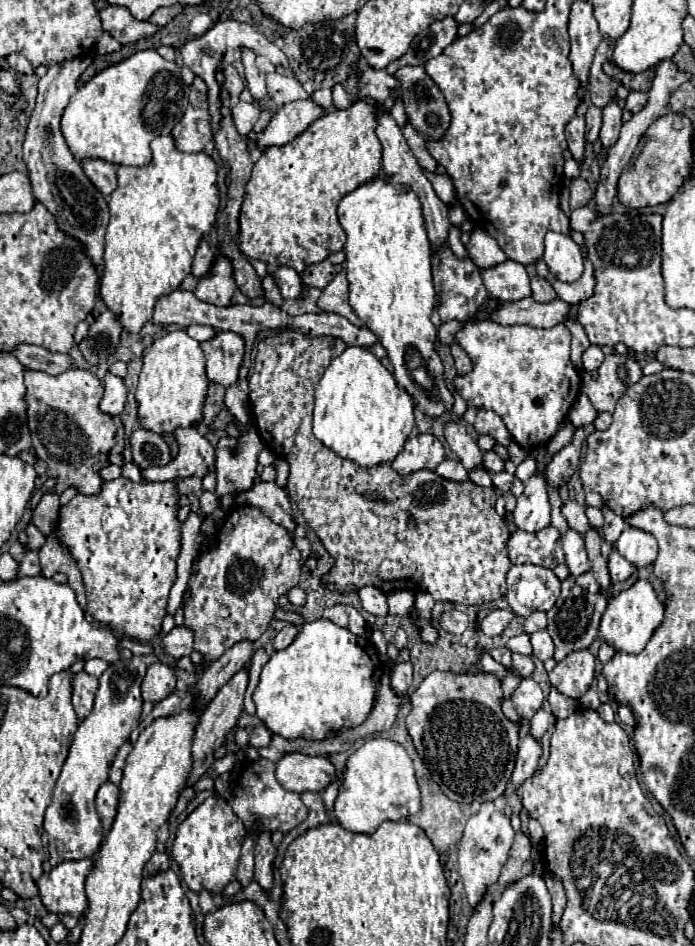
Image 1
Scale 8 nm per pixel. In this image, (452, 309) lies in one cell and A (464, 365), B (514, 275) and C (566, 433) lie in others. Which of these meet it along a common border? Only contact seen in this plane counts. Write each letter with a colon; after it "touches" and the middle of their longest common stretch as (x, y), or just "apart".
A: apart
B: touches (483, 282)
C: apart

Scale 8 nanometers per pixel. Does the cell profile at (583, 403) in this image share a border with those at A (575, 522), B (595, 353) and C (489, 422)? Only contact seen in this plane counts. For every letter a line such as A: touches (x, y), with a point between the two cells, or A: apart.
A: apart
B: apart
C: apart

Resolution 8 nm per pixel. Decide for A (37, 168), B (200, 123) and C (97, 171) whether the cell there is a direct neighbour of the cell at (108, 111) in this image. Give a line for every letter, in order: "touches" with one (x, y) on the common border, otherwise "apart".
A: touches (61, 130)
B: touches (184, 111)
C: touches (99, 159)

